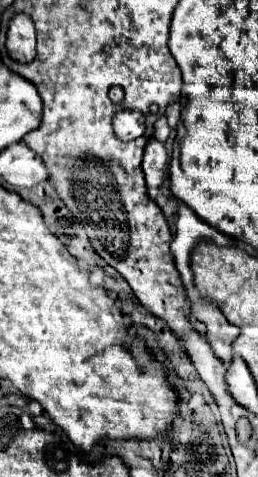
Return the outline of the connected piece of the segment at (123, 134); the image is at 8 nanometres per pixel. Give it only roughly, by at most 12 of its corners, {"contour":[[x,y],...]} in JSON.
{"contour":[[136,109],[114,115],[114,133],[122,141],[144,133],[144,115]]}

